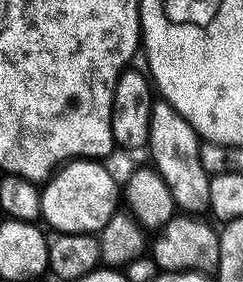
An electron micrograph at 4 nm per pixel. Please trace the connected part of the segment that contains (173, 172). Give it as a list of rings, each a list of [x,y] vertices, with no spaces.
[[[163,101],[153,102],[150,109],[150,137],[146,148],[152,154],[151,166],[164,178],[174,193],[177,208],[184,213],[204,213],[210,201],[210,176],[202,169],[200,160],[201,138],[196,130],[174,109],[174,105]]]

